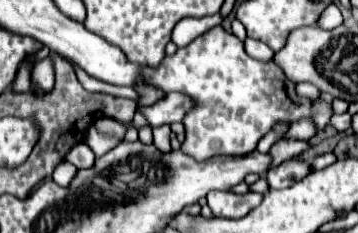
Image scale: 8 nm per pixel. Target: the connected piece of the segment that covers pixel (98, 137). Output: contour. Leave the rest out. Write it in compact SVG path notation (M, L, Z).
M91 124L91 128L87 130L87 136L85 136L85 144L95 152L95 156L103 156L107 154L111 148L115 148L119 144L119 140L115 137L109 137L99 134L95 130L95 124Z

